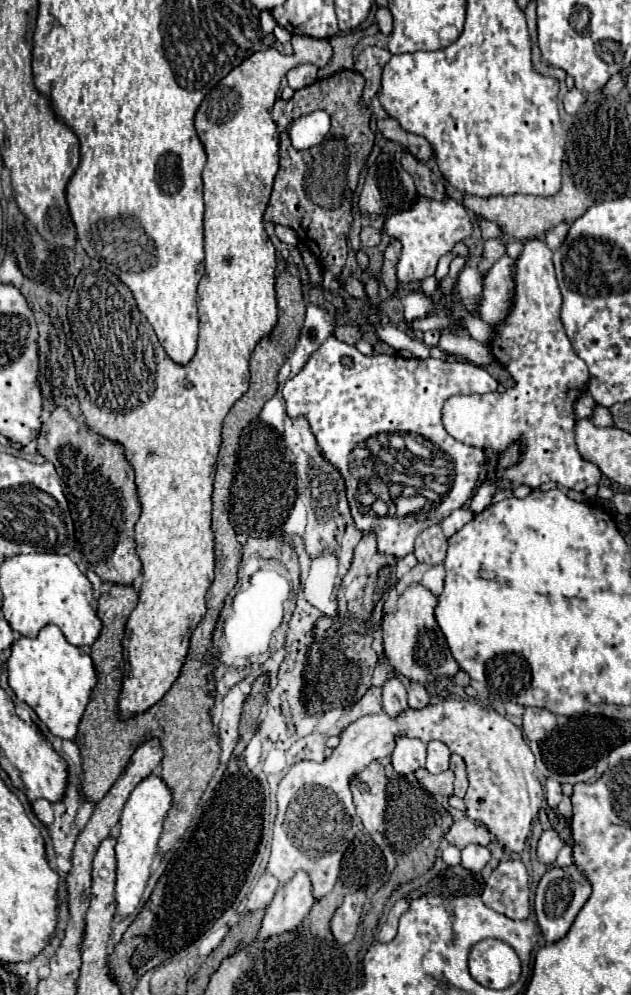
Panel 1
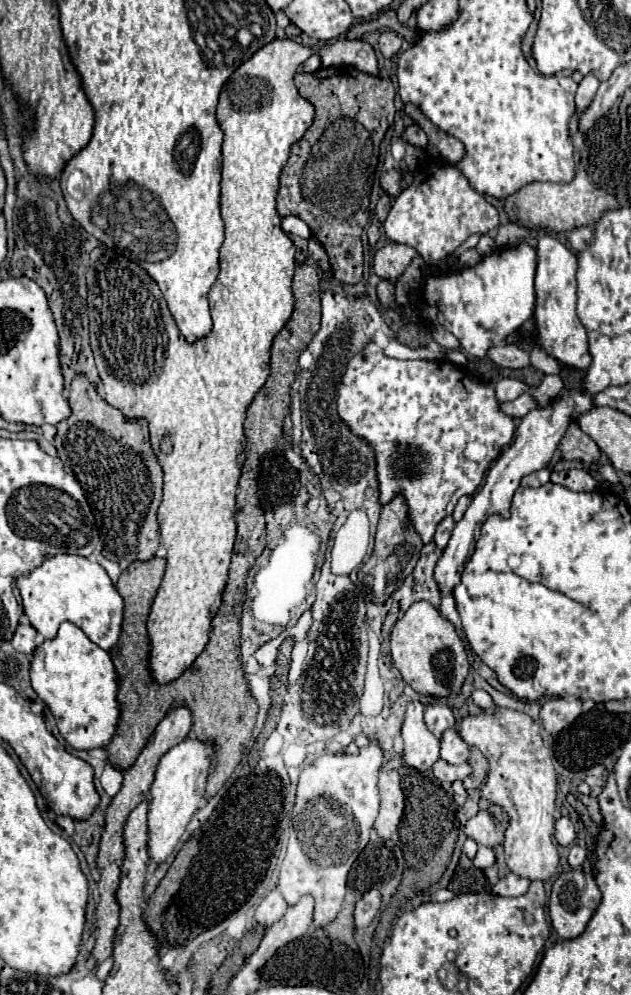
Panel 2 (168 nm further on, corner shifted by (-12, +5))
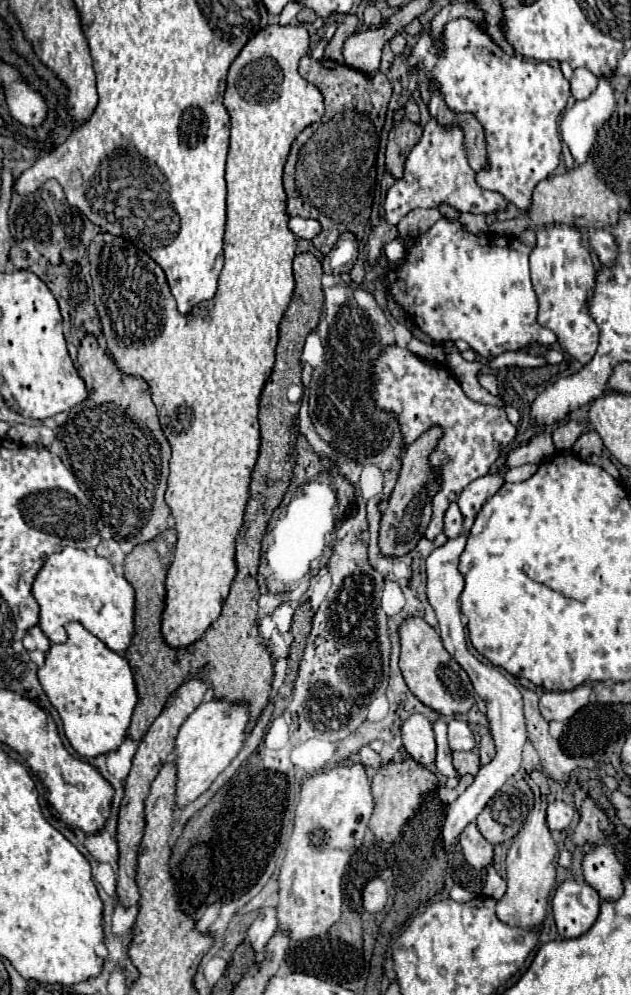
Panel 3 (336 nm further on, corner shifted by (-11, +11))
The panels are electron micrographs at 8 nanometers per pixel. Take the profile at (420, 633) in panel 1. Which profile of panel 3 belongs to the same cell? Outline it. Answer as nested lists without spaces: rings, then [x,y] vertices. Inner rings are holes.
[[[411,617],[411,619],[405,619],[399,635],[401,635],[399,667],[409,691],[421,703],[425,703],[427,707],[431,707],[443,717],[467,713],[475,705],[477,693],[471,685],[469,675],[463,671],[463,667],[459,667],[459,663],[445,651],[439,633],[431,625],[427,625],[423,619]]]

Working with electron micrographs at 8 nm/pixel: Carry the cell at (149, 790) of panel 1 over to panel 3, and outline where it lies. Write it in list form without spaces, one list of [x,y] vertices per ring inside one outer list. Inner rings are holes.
[[[209,699],[201,703],[179,729],[175,741],[175,765],[177,765],[177,807],[185,807],[209,789],[215,777],[237,757],[249,725],[249,703],[229,703],[225,699]]]

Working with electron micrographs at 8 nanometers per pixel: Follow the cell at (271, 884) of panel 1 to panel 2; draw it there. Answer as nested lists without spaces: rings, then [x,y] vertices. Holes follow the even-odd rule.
[[[272,889],[272,891],[268,893],[268,897],[264,897],[264,901],[258,905],[254,917],[256,917],[258,923],[270,927],[274,921],[278,921],[278,919],[284,915],[286,907],[288,907],[288,905],[286,905],[284,897],[280,897],[280,891],[278,891],[278,889]]]

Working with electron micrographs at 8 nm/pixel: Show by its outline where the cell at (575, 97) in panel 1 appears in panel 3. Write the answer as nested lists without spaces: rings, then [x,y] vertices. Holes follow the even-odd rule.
[[[579,67],[579,69],[575,69],[573,79],[571,79],[571,93],[575,95],[577,101],[587,99],[587,97],[595,91],[597,81],[599,81],[599,79],[597,79],[589,69]]]

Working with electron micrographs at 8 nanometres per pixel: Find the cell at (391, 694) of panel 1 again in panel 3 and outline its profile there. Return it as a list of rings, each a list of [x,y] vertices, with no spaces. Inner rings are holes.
[[[415,713],[411,715],[403,727],[401,727],[401,733],[403,733],[403,745],[407,749],[407,753],[419,761],[421,765],[431,765],[435,761],[435,735],[433,735],[433,727],[431,723]]]

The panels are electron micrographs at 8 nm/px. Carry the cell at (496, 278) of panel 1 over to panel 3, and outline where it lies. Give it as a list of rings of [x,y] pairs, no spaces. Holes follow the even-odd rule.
[[[441,217],[435,225],[431,225],[425,233],[421,235],[415,235],[415,237],[403,237],[403,235],[397,235],[397,239],[403,243],[405,247],[405,261],[401,265],[397,265],[395,269],[387,267],[385,269],[385,277],[383,277],[383,287],[385,287],[385,293],[389,297],[393,297],[417,323],[417,327],[427,333],[431,339],[435,341],[457,341],[457,339],[463,339],[471,345],[471,349],[475,349],[475,353],[483,355],[483,357],[497,357],[505,351],[521,351],[525,345],[529,343],[541,343],[541,345],[553,345],[557,343],[557,337],[553,331],[537,325],[537,297],[535,297],[535,291],[533,291],[533,285],[531,285],[531,277],[529,277],[529,255],[533,251],[533,247],[527,247],[523,245],[517,237],[501,237],[501,239],[493,239],[493,237],[479,237],[479,235],[473,235],[465,229],[465,225],[459,221],[459,219],[447,219],[447,217]]]

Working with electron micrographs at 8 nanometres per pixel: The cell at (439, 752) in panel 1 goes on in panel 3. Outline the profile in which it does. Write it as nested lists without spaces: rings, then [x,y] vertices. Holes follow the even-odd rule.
[[[449,719],[449,747],[453,751],[473,751],[475,745],[469,725],[461,719]]]

